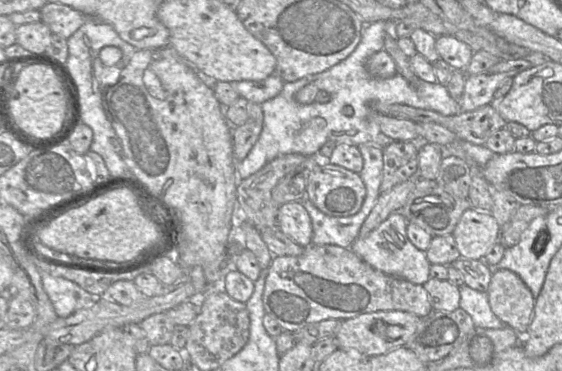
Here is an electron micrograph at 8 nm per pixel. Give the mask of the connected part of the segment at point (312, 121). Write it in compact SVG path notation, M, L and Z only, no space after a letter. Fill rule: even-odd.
M380 20L365 24L359 44L346 59L319 74L306 76L294 82L284 82L282 91L277 96L260 104L264 116L262 131L248 155L242 161L237 162L238 172L243 180L280 155L290 153L299 153L304 156L316 155L327 141L334 141L337 145L344 143L359 147L363 158L363 168L359 175L365 185L366 196L356 214L334 217L320 211L307 198L299 201L311 218L312 244L315 245L337 245L342 248L350 248L358 238L363 222L380 195L383 148L394 140L383 134L374 121L374 114L378 112L373 110L371 102L408 105L435 111L444 116L453 116L461 112L446 86L438 82L419 81L417 84L410 84L398 73L389 78L370 75L366 69L366 61L371 55L384 49L384 39L392 30L393 21ZM311 81L319 91L326 91L330 94L329 102L300 104L295 100L295 94Z

